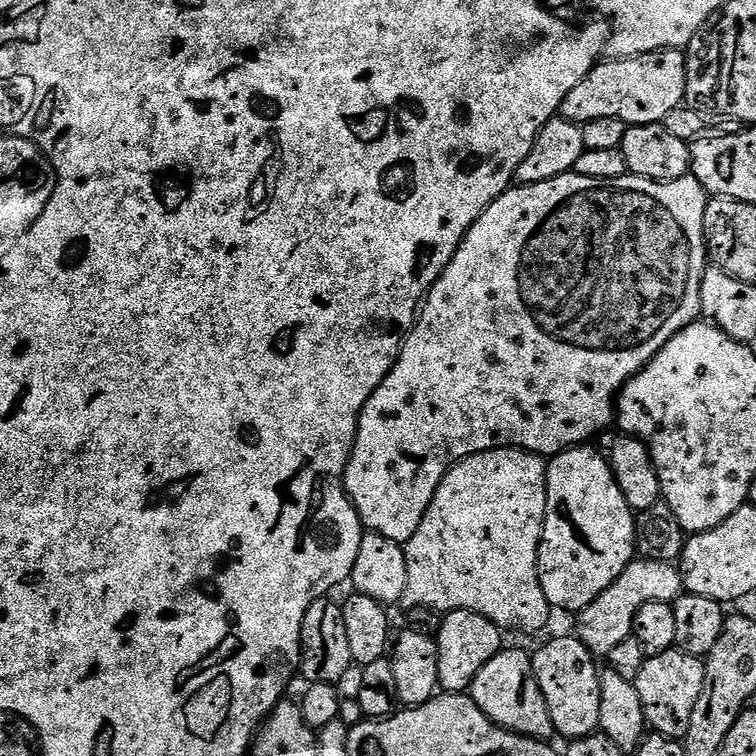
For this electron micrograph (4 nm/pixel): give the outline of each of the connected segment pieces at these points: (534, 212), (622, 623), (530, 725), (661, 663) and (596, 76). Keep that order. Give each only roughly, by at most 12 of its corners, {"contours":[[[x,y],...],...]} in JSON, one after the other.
{"contours":[[[509,187],[360,411],[403,546],[442,478],[551,458],[701,315],[709,193]],[[633,559],[575,617],[574,635],[606,658],[648,602],[675,601],[676,564]],[[505,647],[470,695],[500,728],[551,741],[531,655]],[[649,656],[634,681],[647,727],[682,738],[704,694],[704,660]],[[685,53],[608,58],[566,94],[578,125],[659,124],[684,104]]]}

